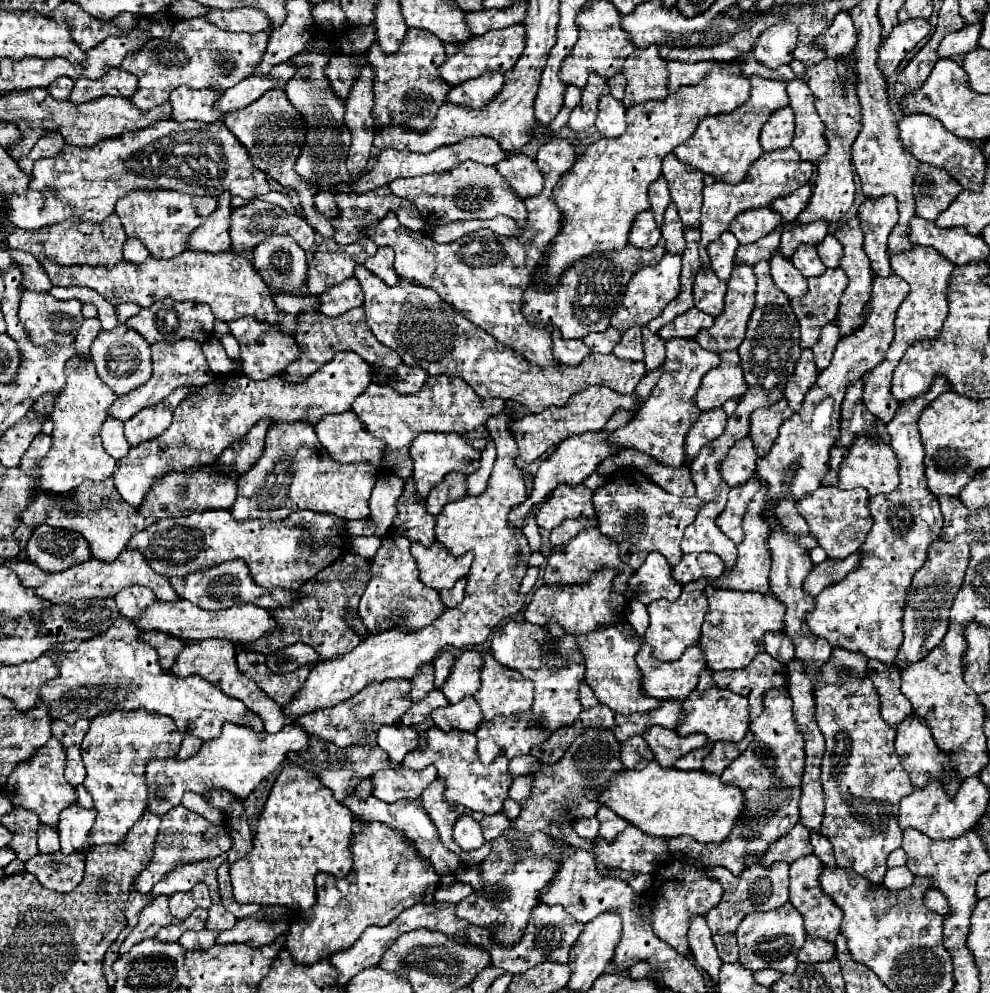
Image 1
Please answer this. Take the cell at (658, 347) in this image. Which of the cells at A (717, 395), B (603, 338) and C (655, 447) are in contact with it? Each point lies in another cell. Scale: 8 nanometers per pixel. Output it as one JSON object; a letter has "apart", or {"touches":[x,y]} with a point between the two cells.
{"A":"apart","B":"apart","C":{"touches":[665,354]}}

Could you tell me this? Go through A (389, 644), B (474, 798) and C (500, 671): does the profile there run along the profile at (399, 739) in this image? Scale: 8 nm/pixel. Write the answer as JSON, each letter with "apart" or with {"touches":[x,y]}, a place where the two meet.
{"A":"apart","B":{"touches":[406,755]},"C":"apart"}

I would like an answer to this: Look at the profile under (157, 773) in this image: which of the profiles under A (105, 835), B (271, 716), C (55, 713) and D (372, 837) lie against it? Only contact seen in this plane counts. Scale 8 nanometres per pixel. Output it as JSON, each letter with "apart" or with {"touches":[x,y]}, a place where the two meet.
{"A":{"touches":[145,776]},"B":{"touches":[276,732]},"C":{"touches":[239,725]},"D":"apart"}

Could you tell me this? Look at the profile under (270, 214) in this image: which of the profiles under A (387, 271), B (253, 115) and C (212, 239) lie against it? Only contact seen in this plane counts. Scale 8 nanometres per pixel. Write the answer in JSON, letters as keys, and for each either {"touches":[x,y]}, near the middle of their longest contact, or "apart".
{"A":"apart","B":{"touches":[308,223]},"C":{"touches":[229,228]}}

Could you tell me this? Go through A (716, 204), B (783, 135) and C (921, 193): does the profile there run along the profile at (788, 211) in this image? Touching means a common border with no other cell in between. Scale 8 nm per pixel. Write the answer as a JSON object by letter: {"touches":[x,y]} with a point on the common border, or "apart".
{"A":{"touches":[787,194]},"B":"apart","C":"apart"}

